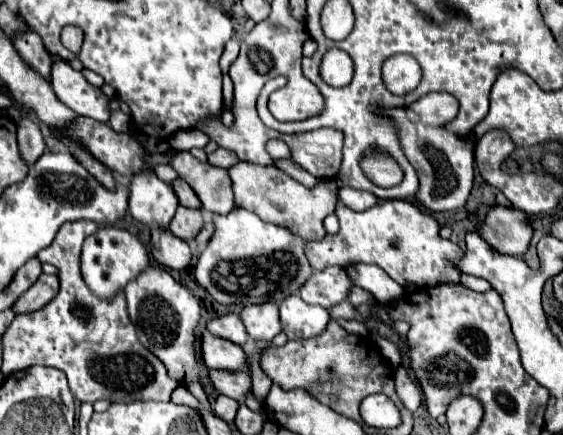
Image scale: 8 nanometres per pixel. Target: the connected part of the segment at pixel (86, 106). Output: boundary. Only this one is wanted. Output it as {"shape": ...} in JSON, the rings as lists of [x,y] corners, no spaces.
{"shape":[[[54,60],[50,84],[60,102],[72,108],[78,116],[94,118],[98,122],[110,120],[110,98],[96,86],[92,86],[82,72],[76,72],[68,62]]]}

